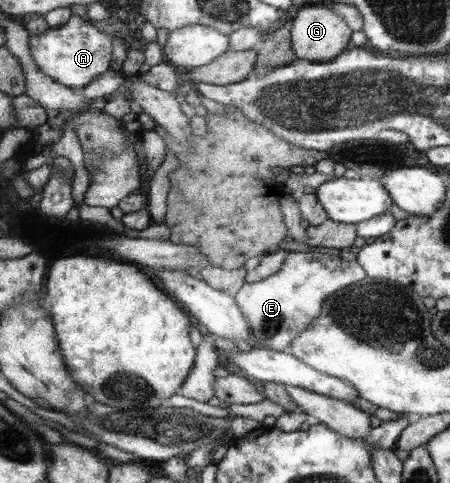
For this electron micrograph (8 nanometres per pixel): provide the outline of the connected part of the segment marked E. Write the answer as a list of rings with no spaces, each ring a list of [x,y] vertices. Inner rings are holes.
[[[291,249],[289,255],[285,255],[283,266],[269,278],[259,282],[244,282],[241,289],[238,289],[234,298],[243,310],[243,314],[251,324],[255,340],[261,347],[275,352],[288,351],[289,346],[298,338],[299,333],[306,332],[311,324],[314,324],[315,317],[322,316],[322,310],[327,297],[337,293],[339,289],[362,281],[367,277],[367,271],[359,265],[356,260],[343,260],[339,255],[324,254],[321,252],[303,252],[301,249]]]

